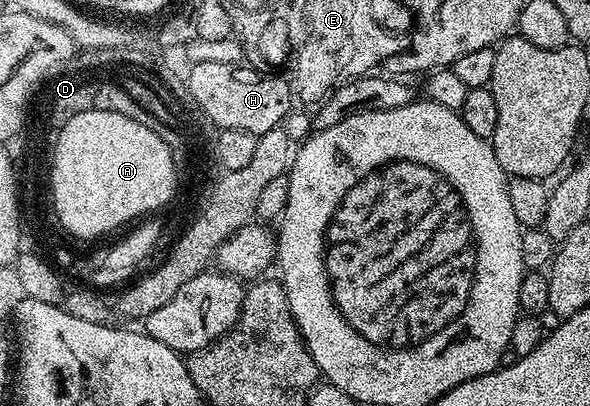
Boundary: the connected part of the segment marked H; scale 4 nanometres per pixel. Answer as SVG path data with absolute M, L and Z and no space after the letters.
M201 61L189 72L188 89L208 124L219 129L241 129L257 137L280 126L293 104L291 87L286 79L272 73L263 74L248 65Z

